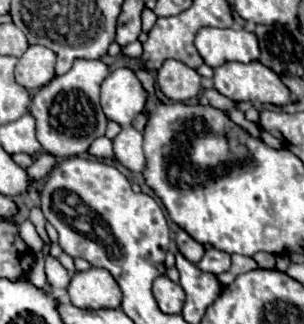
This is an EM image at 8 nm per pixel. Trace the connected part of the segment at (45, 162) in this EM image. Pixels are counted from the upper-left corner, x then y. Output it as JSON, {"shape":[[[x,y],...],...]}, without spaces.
{"shape":[[[43,152],[26,171],[31,180],[39,180],[47,176],[56,164],[54,156]]]}

